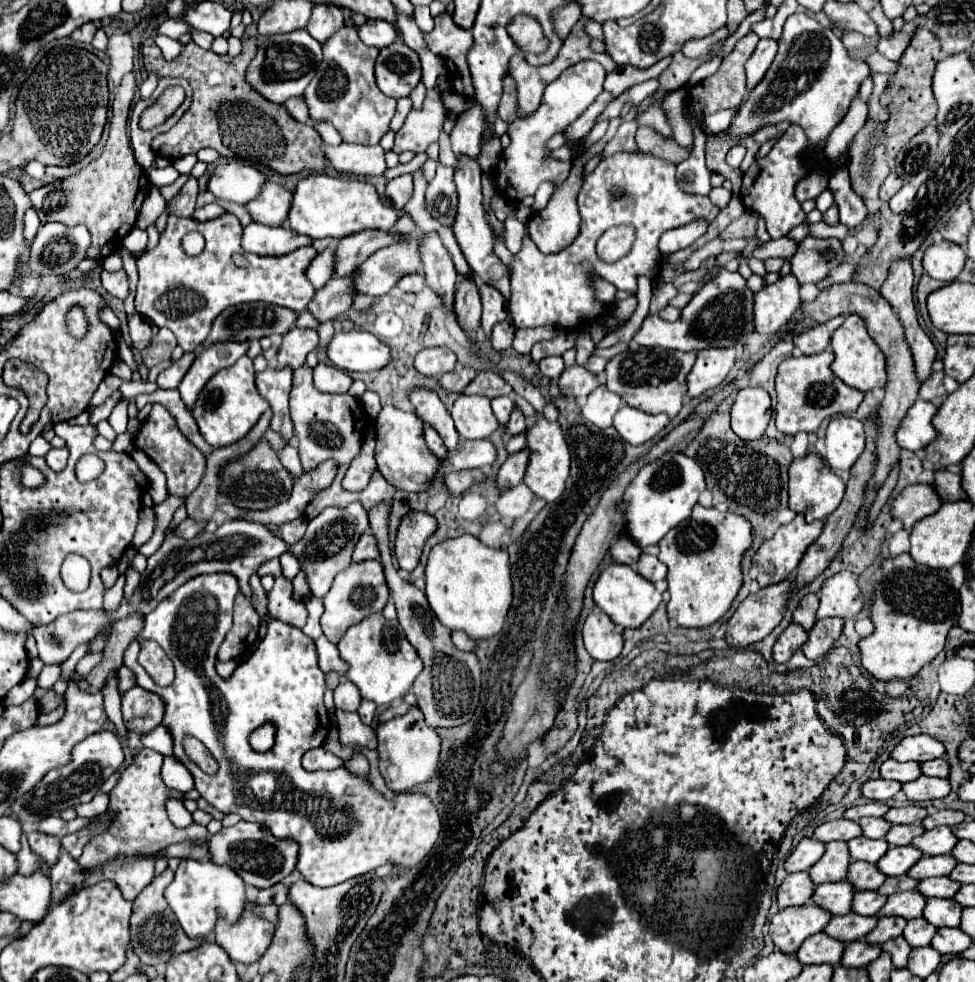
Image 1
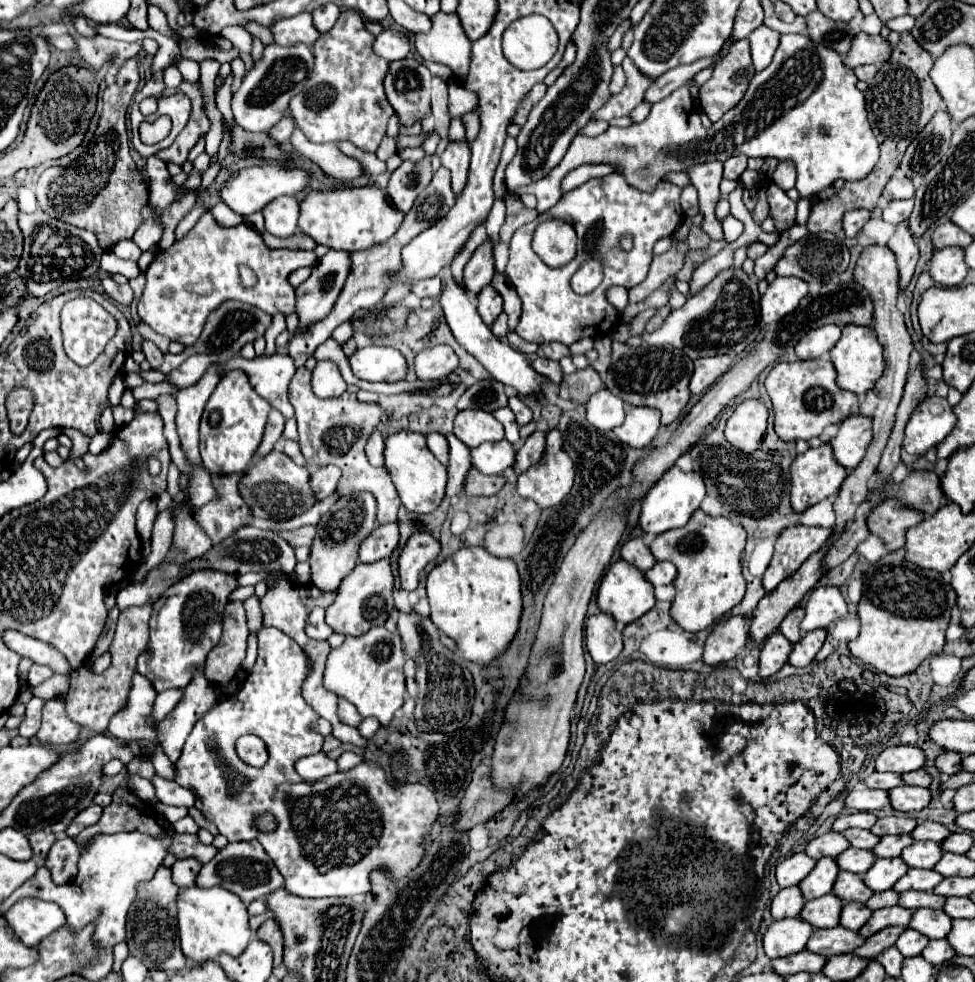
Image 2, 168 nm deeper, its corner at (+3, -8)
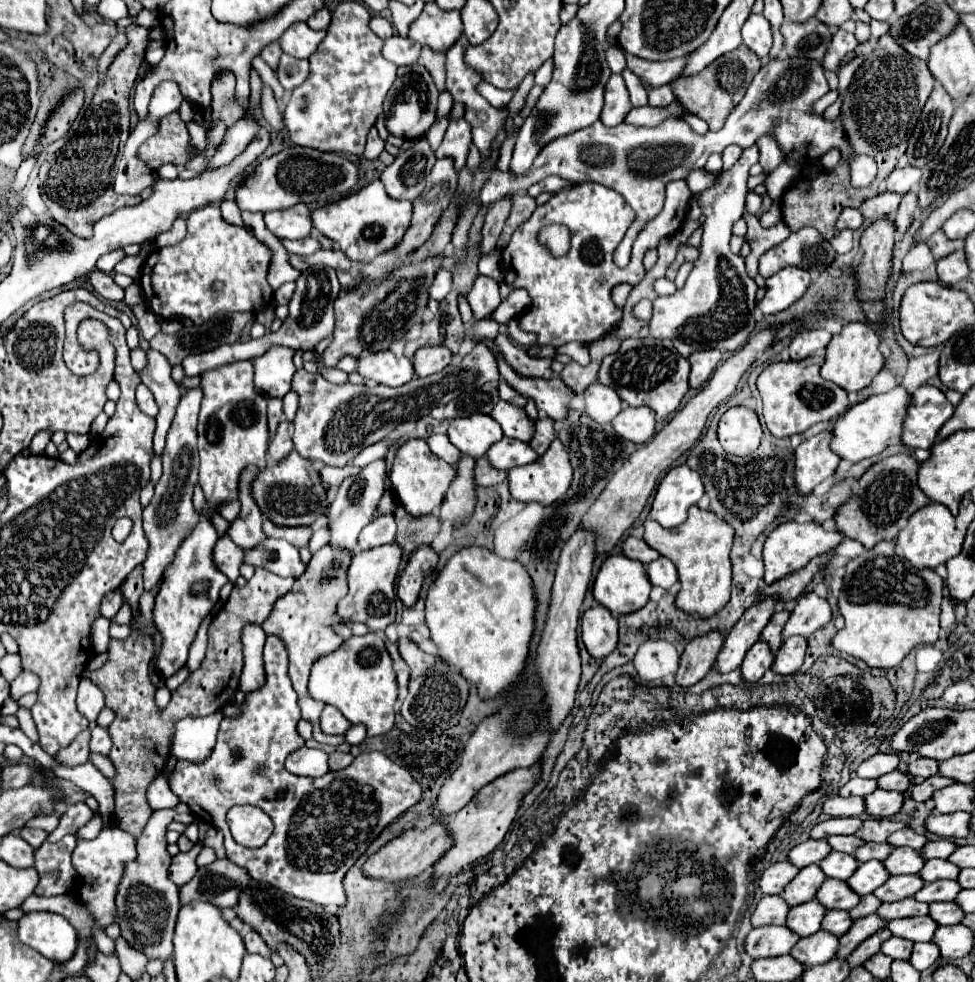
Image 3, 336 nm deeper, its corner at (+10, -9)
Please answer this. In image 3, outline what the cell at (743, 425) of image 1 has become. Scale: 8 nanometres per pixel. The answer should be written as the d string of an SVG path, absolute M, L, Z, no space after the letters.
M730 407L718 423L718 439L730 455L750 455L762 439L762 427L756 411L748 407Z

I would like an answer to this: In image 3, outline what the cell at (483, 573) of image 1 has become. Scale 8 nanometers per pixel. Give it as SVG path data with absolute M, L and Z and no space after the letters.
M474 545L452 555L430 585L426 597L426 625L434 645L438 647L438 657L454 667L466 681L474 683L480 699L494 699L514 687L526 669L530 641L534 635L536 605L534 585L522 563L502 559L494 551Z

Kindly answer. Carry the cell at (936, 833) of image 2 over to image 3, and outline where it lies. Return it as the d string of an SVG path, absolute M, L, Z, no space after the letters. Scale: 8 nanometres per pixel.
M904 827L904 829L896 831L896 833L892 833L888 837L888 843L894 845L894 847L912 847L914 851L920 851L924 847L924 843L926 843L926 837L914 833L910 827Z

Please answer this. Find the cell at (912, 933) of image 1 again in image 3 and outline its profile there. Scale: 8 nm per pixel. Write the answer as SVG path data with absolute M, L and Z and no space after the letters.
M890 937L884 945L882 945L882 953L892 957L892 959L908 959L912 953L912 941L908 939L898 939L898 937Z

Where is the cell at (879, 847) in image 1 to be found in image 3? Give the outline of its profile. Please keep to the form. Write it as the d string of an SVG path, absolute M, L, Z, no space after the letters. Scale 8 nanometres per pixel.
M832 851L828 857L824 857L824 861L820 863L820 869L824 871L826 877L846 881L858 869L858 861L852 855Z

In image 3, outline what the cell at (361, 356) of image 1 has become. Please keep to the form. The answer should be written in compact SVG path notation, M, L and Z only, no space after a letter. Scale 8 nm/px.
M392 351L362 353L358 359L358 373L388 387L400 387L414 377L414 365L410 359L396 357Z

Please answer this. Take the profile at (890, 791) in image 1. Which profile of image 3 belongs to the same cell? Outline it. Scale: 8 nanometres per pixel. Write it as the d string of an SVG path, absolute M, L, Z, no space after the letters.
M828 797L822 803L822 813L830 817L858 817L864 813L862 797Z

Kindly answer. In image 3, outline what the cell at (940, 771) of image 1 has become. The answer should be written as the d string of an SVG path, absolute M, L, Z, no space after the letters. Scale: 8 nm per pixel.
M900 771L888 773L878 777L878 789L886 789L886 791L906 791L910 787L910 779L906 775L902 775Z

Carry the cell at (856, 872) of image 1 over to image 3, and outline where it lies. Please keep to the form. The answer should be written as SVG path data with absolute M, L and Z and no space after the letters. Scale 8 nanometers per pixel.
M826 879L816 893L816 899L830 911L830 909L844 909L850 911L858 905L860 895L848 889L846 881L840 879Z

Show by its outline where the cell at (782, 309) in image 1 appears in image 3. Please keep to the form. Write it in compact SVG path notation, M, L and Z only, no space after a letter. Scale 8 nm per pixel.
M788 265L786 269L766 279L766 295L758 303L758 309L764 315L784 311L806 293L808 285L810 285L810 271Z

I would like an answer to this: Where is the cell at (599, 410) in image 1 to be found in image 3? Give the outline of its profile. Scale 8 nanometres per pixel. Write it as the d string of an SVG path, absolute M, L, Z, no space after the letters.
M592 383L586 391L586 413L598 423L610 423L622 411L622 399L614 389L602 383Z

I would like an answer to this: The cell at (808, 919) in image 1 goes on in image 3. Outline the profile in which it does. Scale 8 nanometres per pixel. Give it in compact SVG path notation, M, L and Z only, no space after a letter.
M784 925L780 927L756 927L744 939L744 949L752 959L766 959L788 955L790 949L798 943L798 935Z

